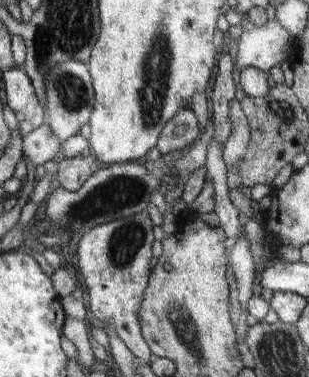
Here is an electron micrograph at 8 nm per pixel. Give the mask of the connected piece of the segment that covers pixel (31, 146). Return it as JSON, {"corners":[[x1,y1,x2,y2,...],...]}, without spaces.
{"corners":[[46,122,21,138,20,143,22,143,20,147,22,148,22,155,24,154,24,157,34,165,51,161,50,159,56,155,58,148,61,147]]}

